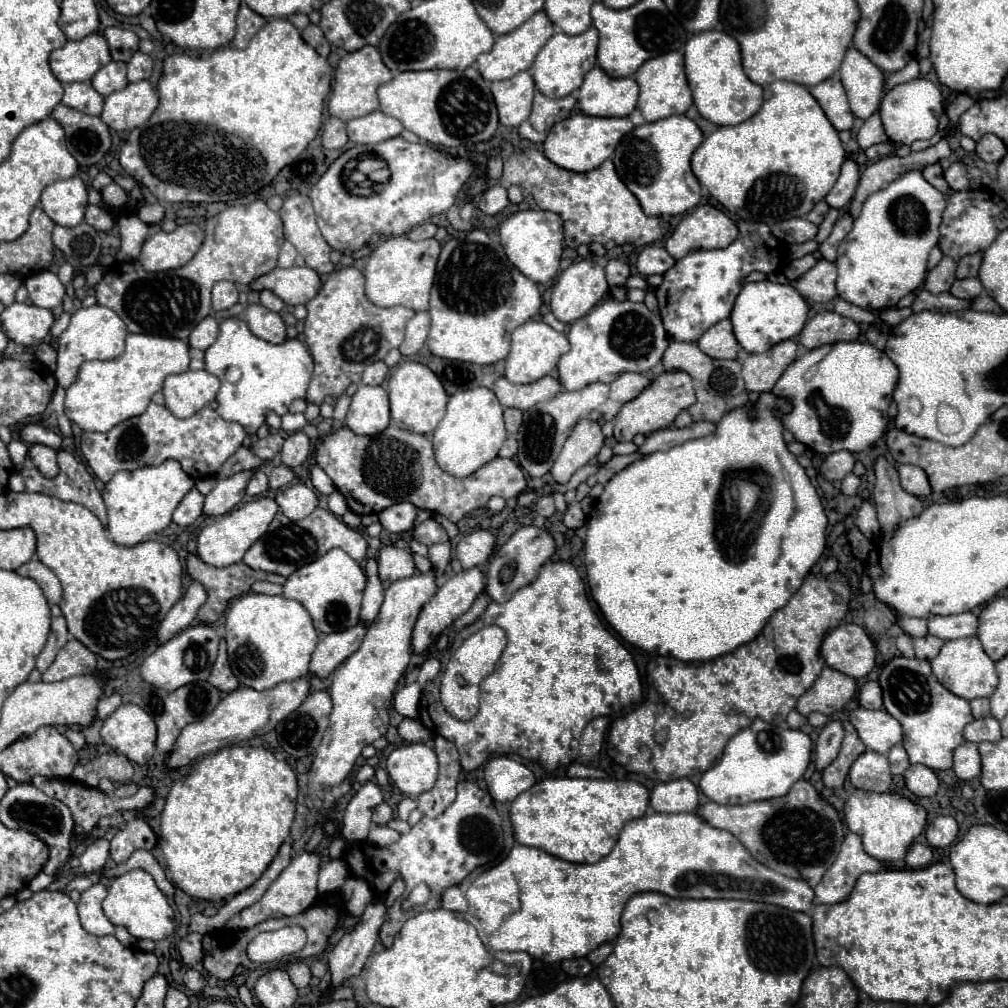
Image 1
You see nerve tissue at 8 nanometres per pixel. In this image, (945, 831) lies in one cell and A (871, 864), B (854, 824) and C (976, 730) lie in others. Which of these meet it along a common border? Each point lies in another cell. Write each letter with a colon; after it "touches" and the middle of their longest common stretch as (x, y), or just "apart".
A: apart
B: touches (924, 827)
C: apart

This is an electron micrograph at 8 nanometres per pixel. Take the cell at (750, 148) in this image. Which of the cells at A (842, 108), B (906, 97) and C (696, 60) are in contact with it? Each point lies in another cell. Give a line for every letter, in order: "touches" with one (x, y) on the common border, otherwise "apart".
A: touches (822, 109)
B: apart
C: touches (750, 116)

